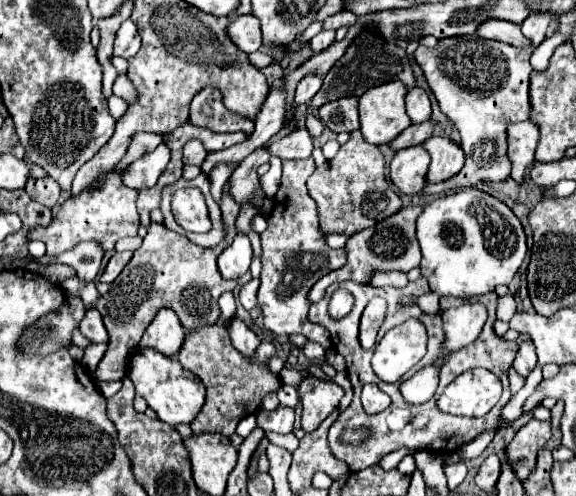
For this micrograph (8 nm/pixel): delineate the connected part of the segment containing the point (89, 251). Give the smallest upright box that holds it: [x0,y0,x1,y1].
[37,240,104,280]

